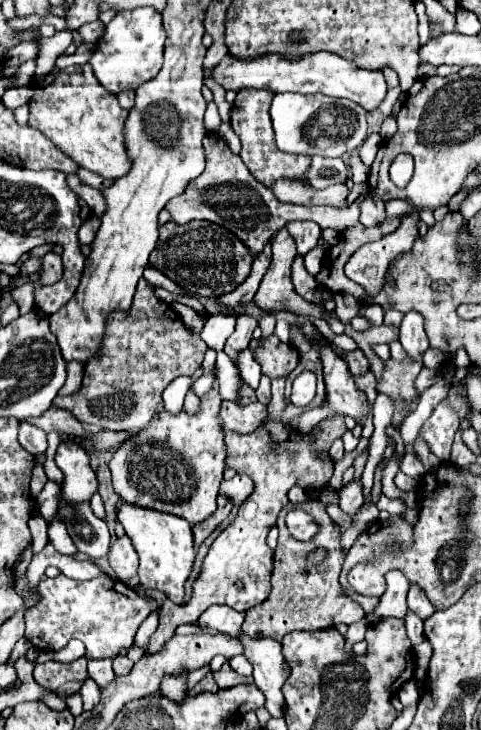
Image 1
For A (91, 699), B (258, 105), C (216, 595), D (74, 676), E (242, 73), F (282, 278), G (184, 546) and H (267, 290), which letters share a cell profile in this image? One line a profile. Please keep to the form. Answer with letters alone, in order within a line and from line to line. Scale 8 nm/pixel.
A
B
C
D
E
F H
G

